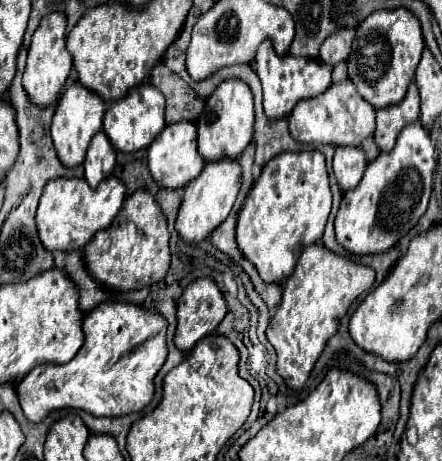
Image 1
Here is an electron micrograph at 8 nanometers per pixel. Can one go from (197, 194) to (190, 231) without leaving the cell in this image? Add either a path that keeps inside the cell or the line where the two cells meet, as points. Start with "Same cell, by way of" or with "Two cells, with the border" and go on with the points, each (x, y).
Same cell, by way of (189, 213)

